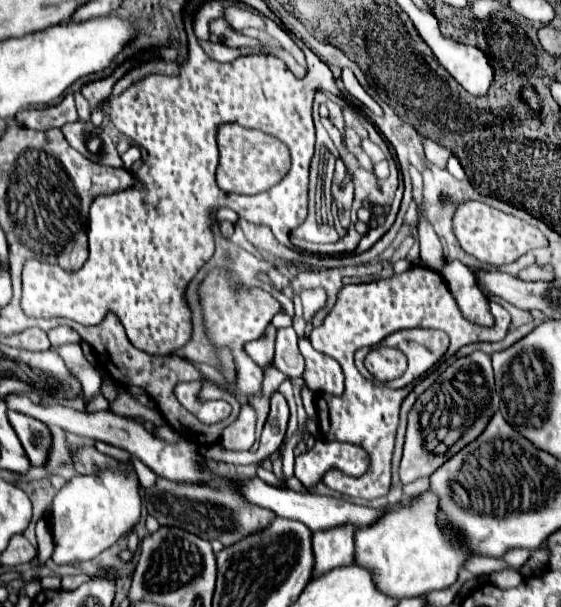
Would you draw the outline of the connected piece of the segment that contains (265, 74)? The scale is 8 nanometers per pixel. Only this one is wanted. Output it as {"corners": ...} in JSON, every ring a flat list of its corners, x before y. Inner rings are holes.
{"corners":[[184,16,184,30,188,34,188,56,180,64,178,76,148,74,126,88,118,98,108,98,102,108,110,122,132,142,142,146,148,156,134,176,134,184,114,194,100,194,90,206,90,256,78,272,64,272,38,260,28,260,22,270,22,312,30,318,70,318,80,324,98,324,110,310,120,316,128,340,144,352,170,352,184,346,190,336,188,306,182,300,186,284,212,258,215,249,212,234,212,210,232,208,240,218,252,224,270,226,278,242,292,248,290,232,298,228,308,214,308,168,314,154,314,124,312,98,314,90,296,78,288,66,272,54,246,54,248,60,236,58,228,64,212,60,198,44,190,20],[222,122,236,122,242,128,268,132,284,142,292,156,288,174,270,190,246,196,228,194,214,188,214,170,218,166,216,126]]}

